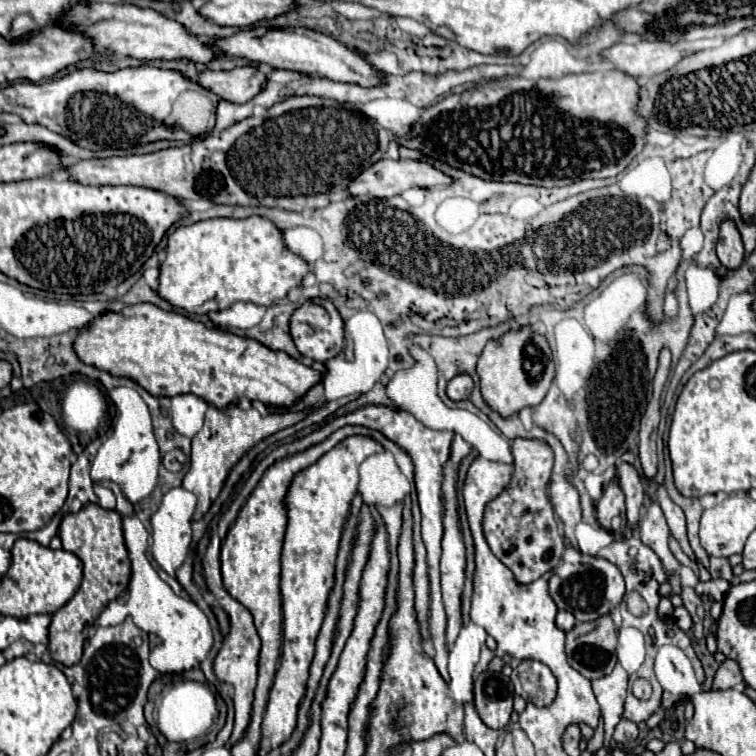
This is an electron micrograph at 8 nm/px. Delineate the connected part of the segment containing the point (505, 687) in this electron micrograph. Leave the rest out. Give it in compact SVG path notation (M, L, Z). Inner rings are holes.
M482 672L474 680L474 704L490 728L504 728L510 722L514 686L502 672Z

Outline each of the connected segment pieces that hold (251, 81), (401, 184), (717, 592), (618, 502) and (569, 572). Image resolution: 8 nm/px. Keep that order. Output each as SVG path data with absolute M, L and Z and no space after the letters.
M244 66L244 68L224 70L224 72L204 70L198 80L208 90L212 90L218 98L234 104L244 104L266 88L268 74L260 68Z
M384 158L384 160L378 160L376 164L368 166L366 170L362 170L354 180L350 180L348 182L348 194L354 196L354 198L362 198L362 196L368 196L368 198L390 198L390 196L402 194L404 190L414 188L414 186L432 188L432 186L446 186L450 182L452 180L444 172L432 168L430 164L412 162L412 160L390 160L390 158Z
M711 579L708 582L700 582L694 589L698 595L706 593L712 599L718 602L724 602L723 598L725 598L730 586L731 584L724 579Z
M610 480L596 504L596 520L600 522L600 526L610 530L610 520L614 516L620 516L622 512L625 512L624 492L616 480Z
M566 544L564 562L552 570L552 578L548 580L548 592L558 610L566 610L574 614L576 620L596 620L604 614L608 614L612 608L616 608L624 596L624 578L616 564L600 558L600 556L588 556L576 550L574 546Z

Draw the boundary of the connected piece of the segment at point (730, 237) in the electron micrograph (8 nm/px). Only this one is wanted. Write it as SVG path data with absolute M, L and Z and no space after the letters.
M724 218L720 224L718 258L724 268L738 268L744 260L744 244L738 226L732 218Z

